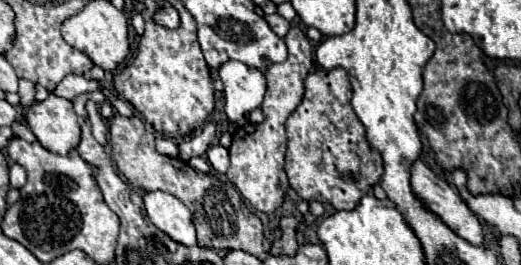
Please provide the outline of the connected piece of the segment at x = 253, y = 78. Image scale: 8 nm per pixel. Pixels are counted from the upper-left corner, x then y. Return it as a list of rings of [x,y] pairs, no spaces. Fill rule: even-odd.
[[[228,60],[218,72],[224,82],[224,112],[236,130],[238,126],[248,124],[248,114],[252,110],[260,108],[266,94],[266,78],[260,70],[238,60]]]

